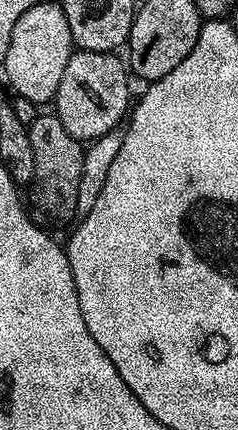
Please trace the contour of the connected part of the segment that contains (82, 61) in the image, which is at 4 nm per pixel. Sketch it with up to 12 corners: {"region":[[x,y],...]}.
{"region":[[75,50],[52,100],[80,141],[127,118],[125,62]]}

